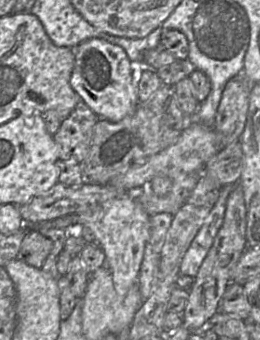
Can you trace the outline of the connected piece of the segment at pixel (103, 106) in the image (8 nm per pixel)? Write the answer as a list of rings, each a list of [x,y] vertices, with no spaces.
[[[92,38],[73,47],[75,56],[70,85],[80,99],[100,119],[118,122],[132,115],[139,103],[137,95],[136,64],[130,61],[126,52],[118,45],[106,40]]]

